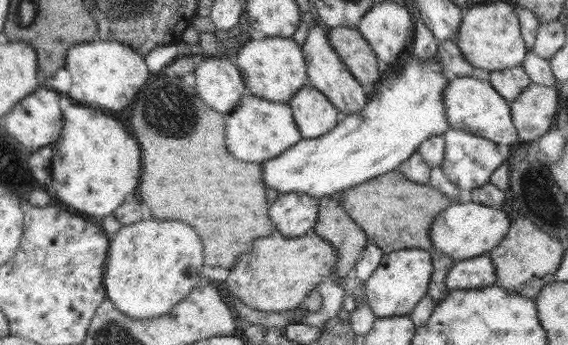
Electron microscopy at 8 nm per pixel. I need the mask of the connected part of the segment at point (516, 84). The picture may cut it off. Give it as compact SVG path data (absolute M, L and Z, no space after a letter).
M522 64L505 70L491 71L489 82L509 105L532 83Z

